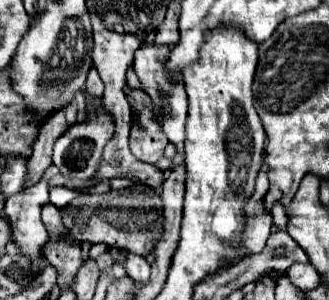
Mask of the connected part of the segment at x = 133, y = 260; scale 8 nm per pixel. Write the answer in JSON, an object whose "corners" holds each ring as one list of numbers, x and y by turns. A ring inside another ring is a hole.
{"corners":[[110,249,108,253,114,259,114,263,124,265,124,269,126,269,126,273,128,273,130,279,134,279,136,283,146,283,148,281,148,277,150,277,150,265,146,263,144,257,138,257,138,255,132,255,132,253,122,255,116,249]]}

